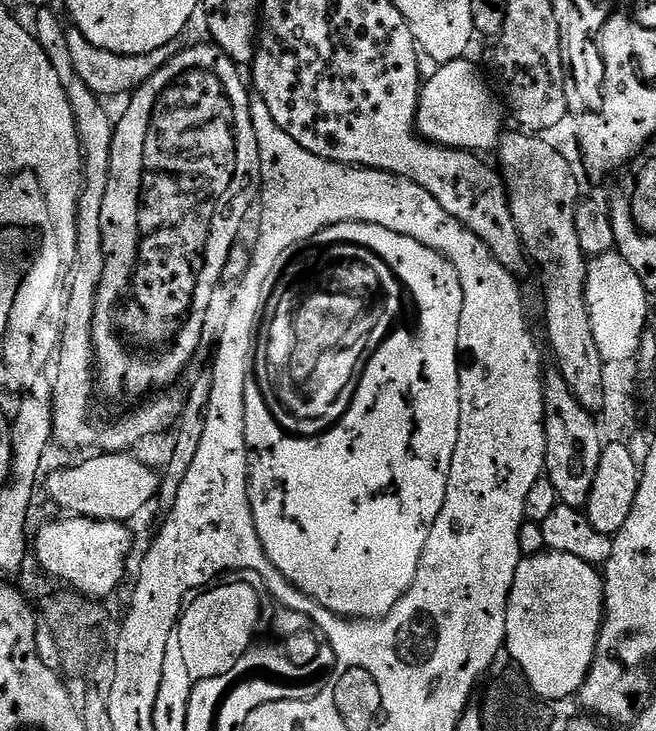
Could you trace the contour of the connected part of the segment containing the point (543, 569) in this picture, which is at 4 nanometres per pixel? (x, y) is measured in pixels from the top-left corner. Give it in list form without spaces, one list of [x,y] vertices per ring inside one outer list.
[[[543,550],[536,556],[521,559],[520,565],[516,568],[512,589],[508,595],[508,609],[506,610],[506,652],[512,655],[511,663],[524,672],[528,684],[535,690],[536,695],[545,702],[551,700],[564,700],[567,696],[575,697],[579,693],[581,686],[586,682],[590,666],[596,657],[596,643],[600,637],[600,623],[604,621],[604,581],[601,573],[595,567],[583,561],[573,554],[560,553]]]

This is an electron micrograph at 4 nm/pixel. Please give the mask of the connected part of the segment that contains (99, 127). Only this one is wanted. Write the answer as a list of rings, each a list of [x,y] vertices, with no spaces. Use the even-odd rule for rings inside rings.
[[[45,6],[41,8],[44,16],[34,16],[34,35],[40,48],[48,55],[49,62],[54,66],[58,78],[68,95],[68,101],[72,107],[72,113],[76,119],[76,132],[80,135],[80,142],[83,151],[86,153],[86,164],[92,168],[100,167],[100,170],[108,167],[108,152],[112,149],[112,133],[114,131],[113,121],[108,121],[108,116],[104,113],[101,97],[90,91],[80,80],[80,73],[74,63],[74,55],[67,50],[67,40],[65,38],[65,27],[60,26],[61,17],[54,13],[48,16],[53,10]]]

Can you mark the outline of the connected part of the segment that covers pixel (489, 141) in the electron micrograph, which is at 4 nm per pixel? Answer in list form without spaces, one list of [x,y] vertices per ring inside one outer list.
[[[467,60],[452,61],[439,65],[429,79],[421,85],[419,96],[419,108],[416,111],[416,131],[421,139],[428,143],[440,144],[447,148],[460,151],[483,152],[499,143],[502,136],[501,103],[491,88],[483,69],[481,70]]]

